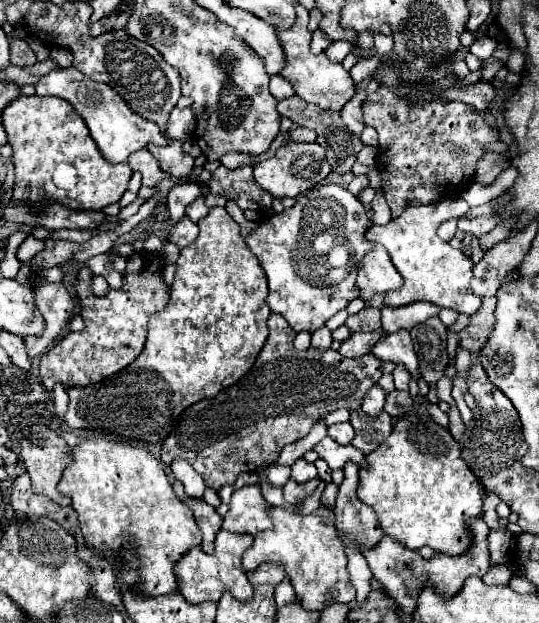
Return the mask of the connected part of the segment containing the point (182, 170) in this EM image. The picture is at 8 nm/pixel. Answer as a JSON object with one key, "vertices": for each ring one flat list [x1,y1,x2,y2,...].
{"vertices":[[170,139,170,143,166,147,150,147,148,149,158,165,172,175,174,179,182,179,182,181,192,181,192,171,194,171,194,159,190,155,182,153,182,143,176,139]]}

